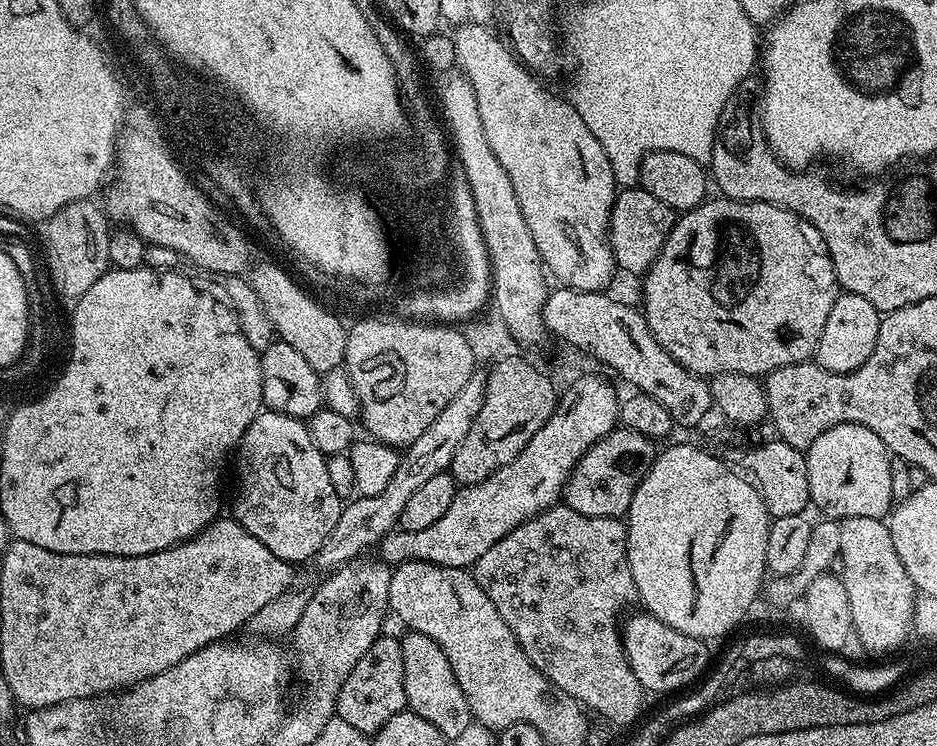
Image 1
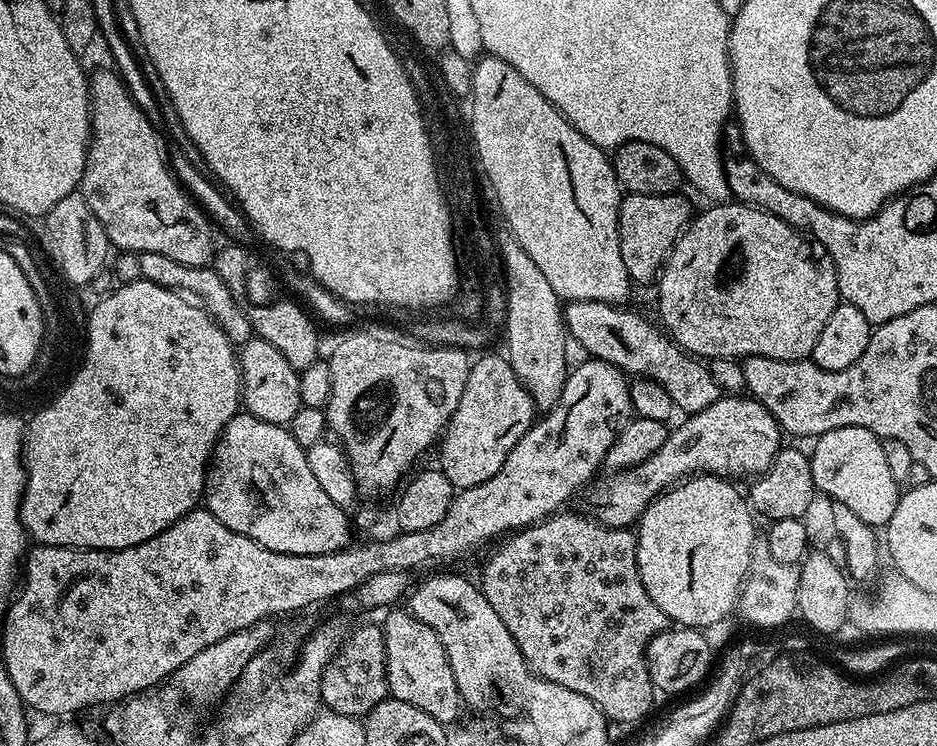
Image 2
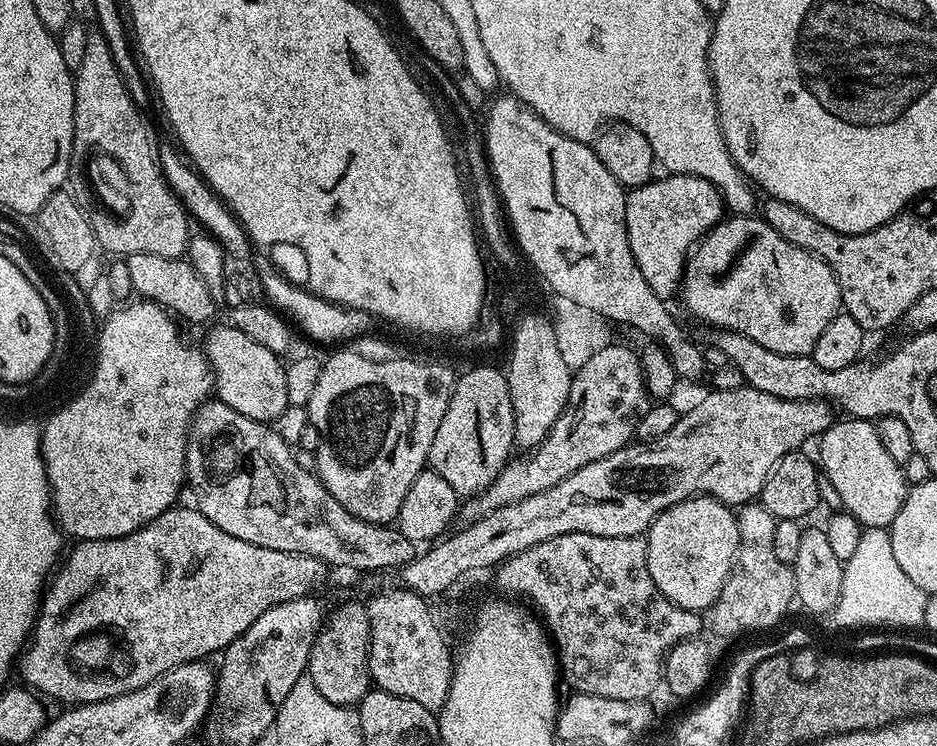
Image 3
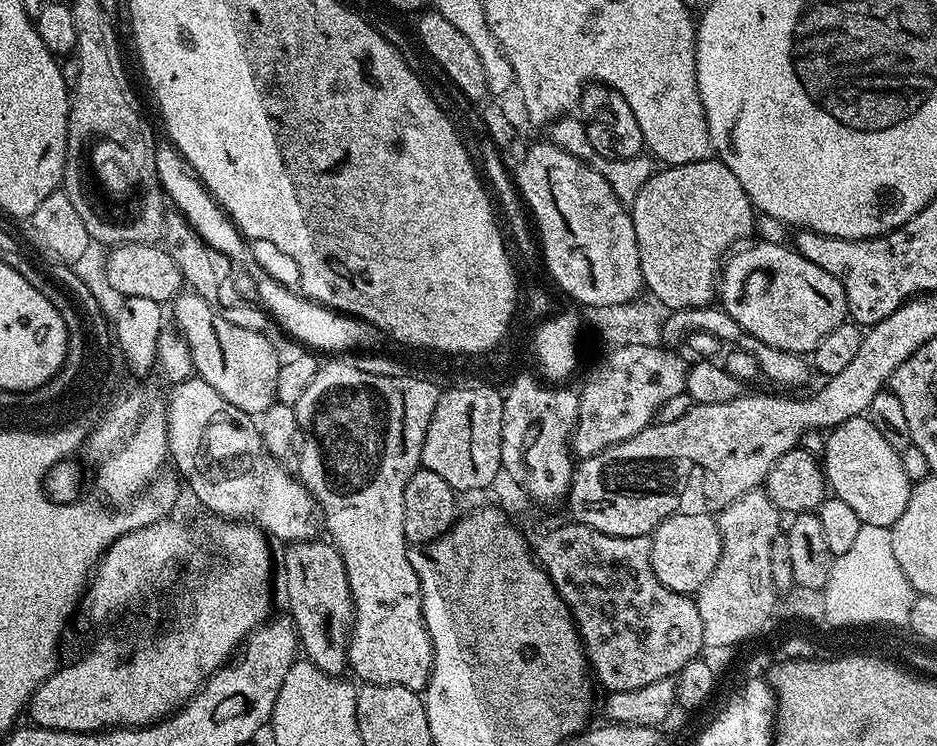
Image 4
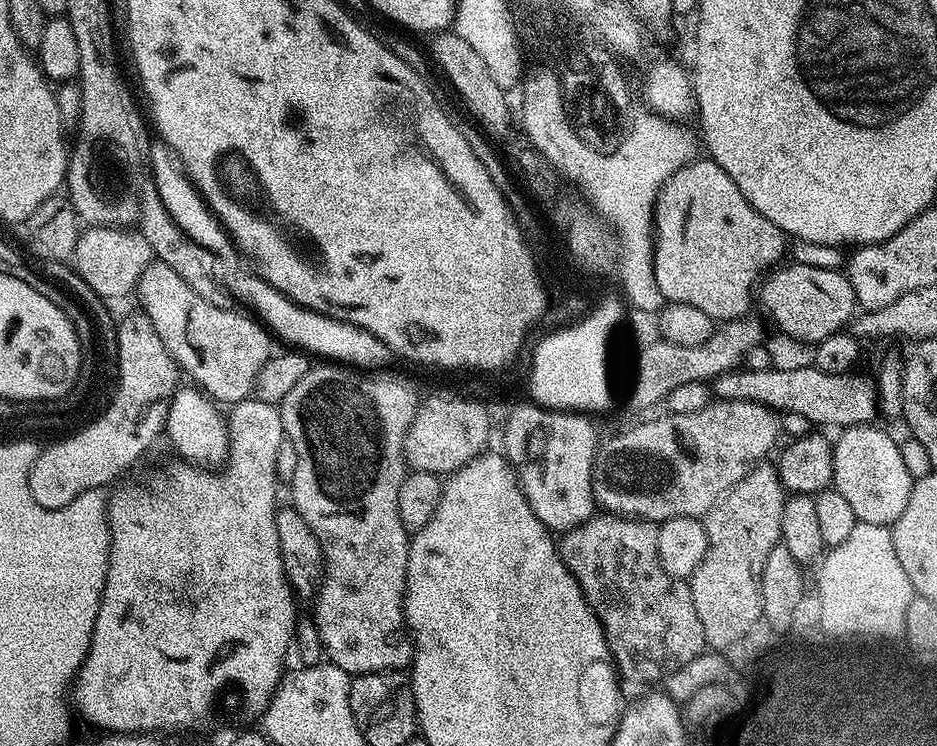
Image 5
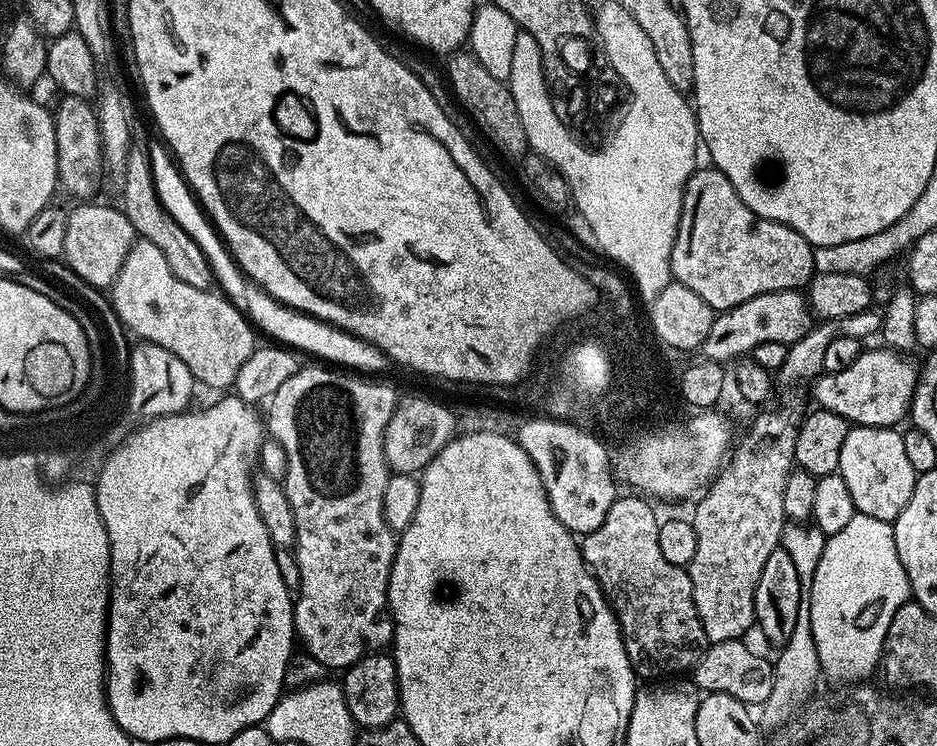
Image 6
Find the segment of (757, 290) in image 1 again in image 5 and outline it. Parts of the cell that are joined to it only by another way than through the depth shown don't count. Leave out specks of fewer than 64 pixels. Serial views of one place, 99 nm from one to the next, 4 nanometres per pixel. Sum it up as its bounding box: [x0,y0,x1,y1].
[758,262,857,346]

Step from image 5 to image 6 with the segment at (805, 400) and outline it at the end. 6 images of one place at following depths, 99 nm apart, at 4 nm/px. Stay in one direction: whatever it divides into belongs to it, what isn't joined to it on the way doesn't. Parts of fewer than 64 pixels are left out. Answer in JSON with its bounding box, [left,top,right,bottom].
[811,346,918,428]

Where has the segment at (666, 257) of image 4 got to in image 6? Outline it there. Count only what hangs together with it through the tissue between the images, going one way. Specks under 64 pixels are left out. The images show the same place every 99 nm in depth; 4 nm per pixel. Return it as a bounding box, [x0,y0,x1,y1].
[672,166,816,313]

